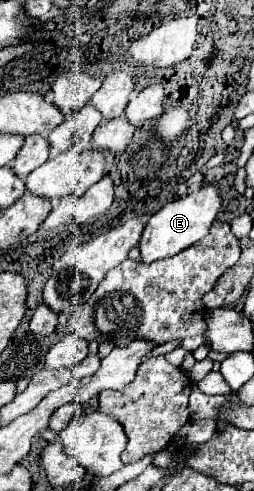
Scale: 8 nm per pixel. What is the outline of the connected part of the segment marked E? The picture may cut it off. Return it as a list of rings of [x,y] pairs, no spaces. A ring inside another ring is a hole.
[[[216,182],[204,184],[204,186],[200,186],[200,190],[188,194],[188,196],[182,196],[174,202],[168,202],[162,210],[158,210],[148,220],[148,224],[142,232],[142,238],[140,238],[142,262],[150,264],[154,260],[176,256],[178,252],[186,250],[188,246],[198,242],[200,238],[204,238],[210,232],[210,226],[214,226],[214,222],[218,220],[222,204],[224,204],[224,198],[222,198]]]

